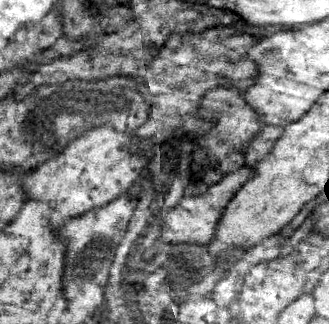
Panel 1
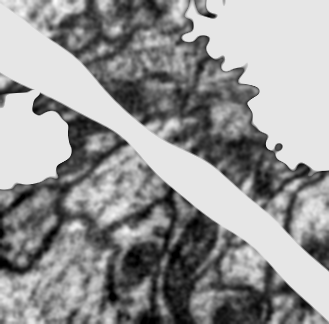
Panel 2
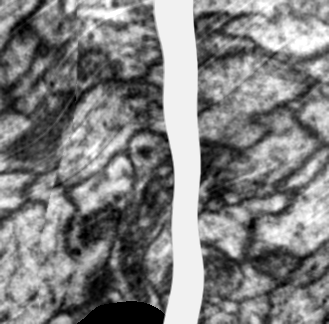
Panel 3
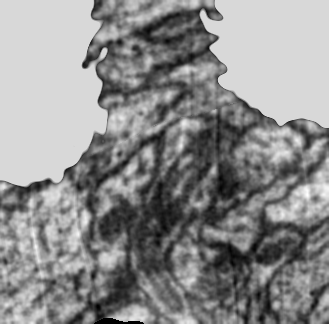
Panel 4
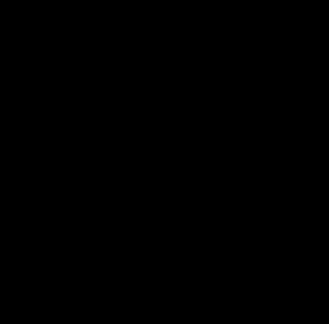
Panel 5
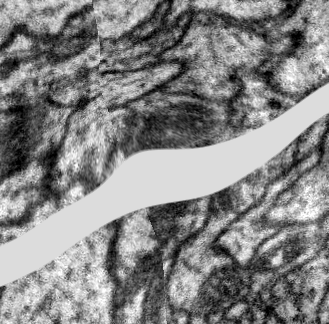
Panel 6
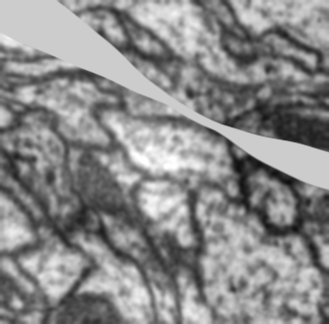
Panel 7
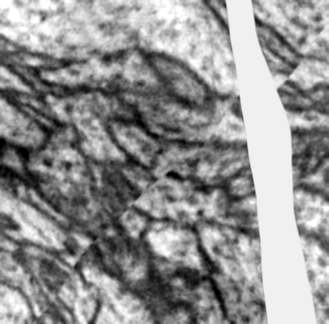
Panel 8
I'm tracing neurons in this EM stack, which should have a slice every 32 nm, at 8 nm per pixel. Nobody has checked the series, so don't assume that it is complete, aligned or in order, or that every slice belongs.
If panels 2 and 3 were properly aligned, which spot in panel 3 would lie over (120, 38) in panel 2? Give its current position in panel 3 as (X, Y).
(69, 43)

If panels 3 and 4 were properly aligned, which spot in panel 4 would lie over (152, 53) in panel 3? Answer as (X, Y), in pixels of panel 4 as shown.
(148, 60)

